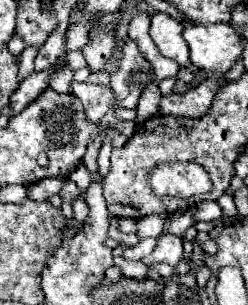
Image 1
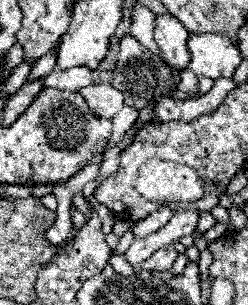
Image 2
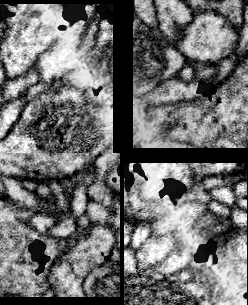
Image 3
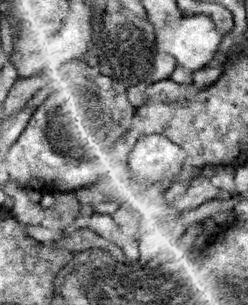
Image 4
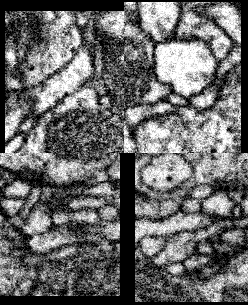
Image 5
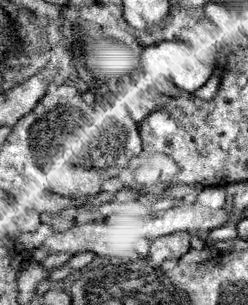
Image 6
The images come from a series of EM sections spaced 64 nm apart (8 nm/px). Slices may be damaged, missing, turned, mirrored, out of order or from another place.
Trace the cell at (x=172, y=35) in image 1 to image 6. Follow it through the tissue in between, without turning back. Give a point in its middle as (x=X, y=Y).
(x=145, y=2)

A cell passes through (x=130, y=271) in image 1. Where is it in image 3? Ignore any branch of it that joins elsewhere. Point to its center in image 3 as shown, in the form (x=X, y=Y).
(x=128, y=258)

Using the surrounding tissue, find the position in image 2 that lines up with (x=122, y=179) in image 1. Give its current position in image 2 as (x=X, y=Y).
(x=119, y=184)

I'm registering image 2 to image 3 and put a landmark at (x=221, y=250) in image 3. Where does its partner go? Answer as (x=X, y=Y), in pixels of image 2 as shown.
(x=222, y=254)

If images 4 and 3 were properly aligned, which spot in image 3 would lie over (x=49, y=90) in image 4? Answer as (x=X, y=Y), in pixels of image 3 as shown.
(x=34, y=92)

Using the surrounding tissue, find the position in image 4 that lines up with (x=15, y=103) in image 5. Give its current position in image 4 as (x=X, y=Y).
(x=14, y=91)

